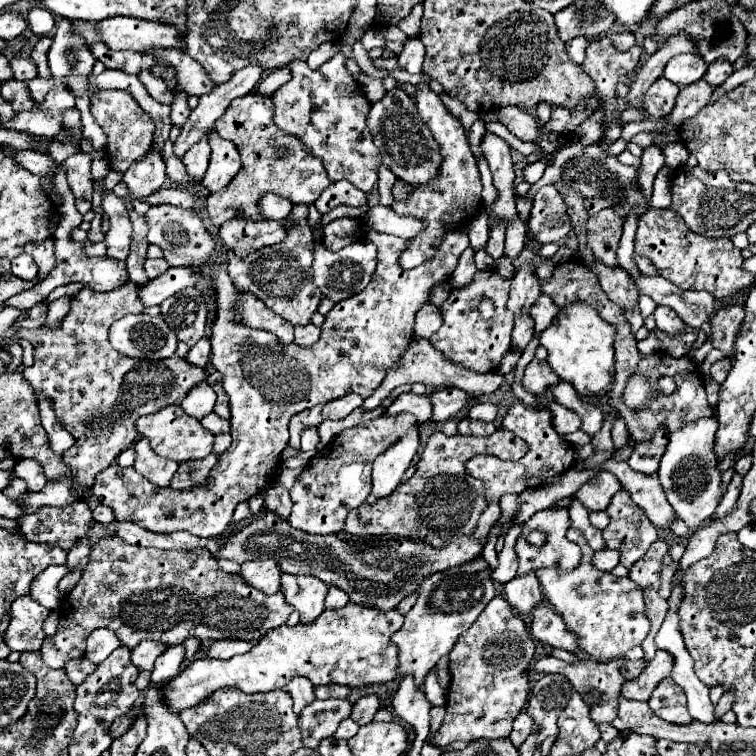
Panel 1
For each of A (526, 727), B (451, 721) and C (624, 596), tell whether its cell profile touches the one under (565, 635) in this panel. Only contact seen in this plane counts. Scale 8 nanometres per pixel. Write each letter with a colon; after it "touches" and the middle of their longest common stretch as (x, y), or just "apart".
A: apart
B: touches (530, 631)
C: touches (564, 624)

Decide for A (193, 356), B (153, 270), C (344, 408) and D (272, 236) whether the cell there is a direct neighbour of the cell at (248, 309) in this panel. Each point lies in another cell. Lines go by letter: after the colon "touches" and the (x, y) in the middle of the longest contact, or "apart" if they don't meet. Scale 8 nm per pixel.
A: apart
B: apart
C: apart
D: apart

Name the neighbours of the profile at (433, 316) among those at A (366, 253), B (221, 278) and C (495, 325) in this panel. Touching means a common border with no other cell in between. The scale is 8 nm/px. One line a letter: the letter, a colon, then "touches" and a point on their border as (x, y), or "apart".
A: apart
B: touches (414, 318)
C: touches (441, 323)

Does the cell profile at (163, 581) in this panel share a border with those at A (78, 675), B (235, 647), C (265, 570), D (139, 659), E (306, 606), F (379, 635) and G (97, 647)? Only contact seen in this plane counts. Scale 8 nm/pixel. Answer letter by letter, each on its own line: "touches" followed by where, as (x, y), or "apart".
A: touches (72, 659)
B: touches (230, 638)
C: touches (256, 587)
D: touches (150, 639)
E: touches (286, 601)
F: touches (271, 630)
G: touches (107, 629)

